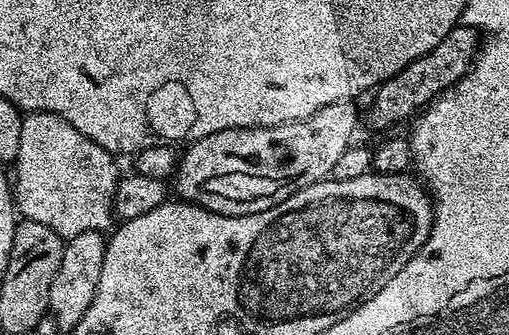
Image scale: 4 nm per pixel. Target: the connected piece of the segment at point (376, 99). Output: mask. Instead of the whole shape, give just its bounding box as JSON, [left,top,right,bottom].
[364,28,480,128]

